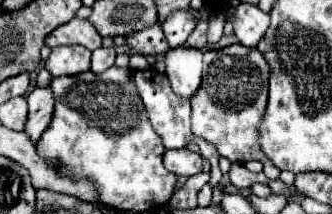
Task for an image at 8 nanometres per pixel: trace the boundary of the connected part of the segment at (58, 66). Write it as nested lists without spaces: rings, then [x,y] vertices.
[[[62,46],[50,52],[50,58],[46,60],[46,70],[58,78],[58,76],[76,76],[80,72],[90,70],[90,50],[84,50],[84,46]]]

